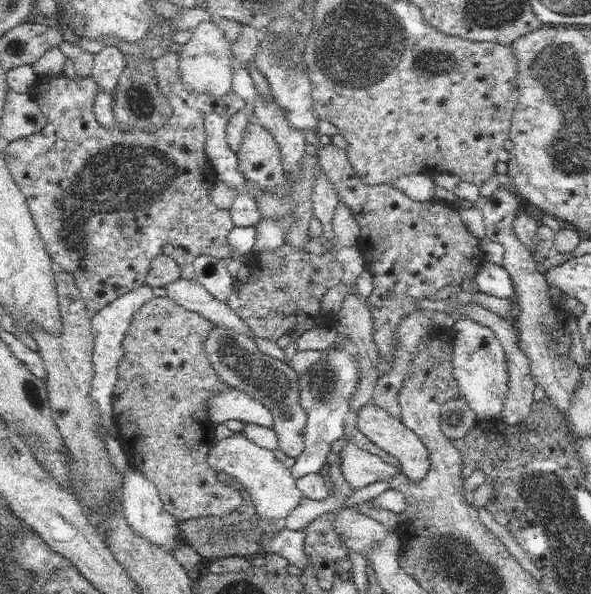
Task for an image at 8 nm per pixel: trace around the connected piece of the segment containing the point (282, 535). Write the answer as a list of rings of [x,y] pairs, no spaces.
[[[281,528],[275,535],[261,541],[261,554],[277,554],[301,571],[307,567],[308,555],[304,552],[305,528],[298,530]]]

